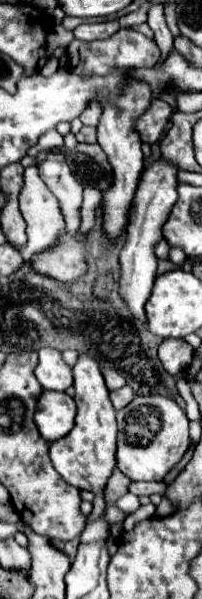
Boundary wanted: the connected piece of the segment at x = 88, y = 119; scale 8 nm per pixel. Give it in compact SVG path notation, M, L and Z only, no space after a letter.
M93 103L93 105L89 105L89 109L85 109L81 113L81 121L83 121L83 125L97 125L99 115L101 115L101 105Z

